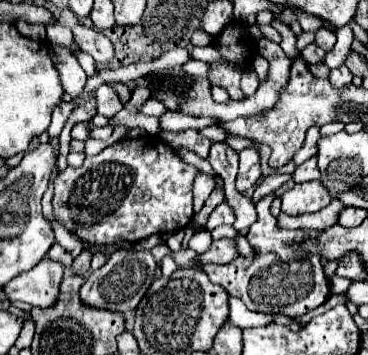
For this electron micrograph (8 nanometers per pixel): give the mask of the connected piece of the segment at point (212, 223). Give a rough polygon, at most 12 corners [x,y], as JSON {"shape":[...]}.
{"shape":[[223,201],[207,219],[207,231],[217,225],[233,225],[235,213]]}

